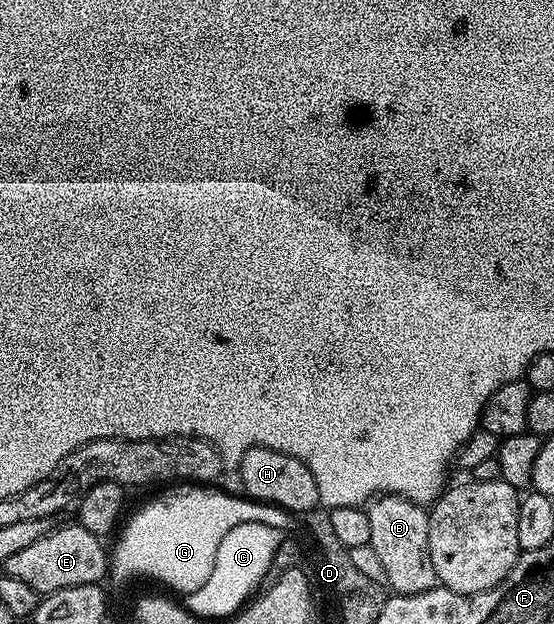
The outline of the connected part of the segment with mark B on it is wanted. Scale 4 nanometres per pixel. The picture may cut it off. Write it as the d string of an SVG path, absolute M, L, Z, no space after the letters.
M381 494L369 502L366 512L371 524L369 543L383 563L388 587L398 595L407 596L436 587L430 556L428 511L405 497Z

